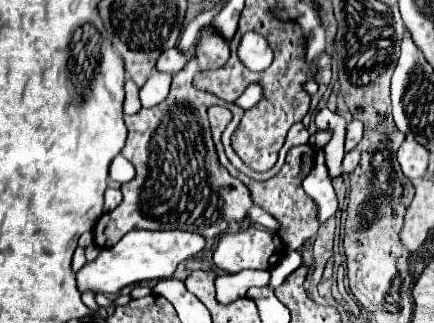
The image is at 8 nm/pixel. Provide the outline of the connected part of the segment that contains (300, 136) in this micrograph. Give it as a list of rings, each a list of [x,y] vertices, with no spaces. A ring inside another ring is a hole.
[[[295,123],[295,125],[289,129],[289,133],[287,133],[287,139],[285,139],[285,143],[279,151],[277,163],[275,163],[269,171],[259,173],[259,171],[251,171],[249,167],[245,167],[245,169],[243,169],[243,173],[245,173],[245,175],[249,175],[251,179],[259,179],[259,181],[269,179],[269,177],[273,177],[273,175],[277,175],[277,173],[281,171],[287,151],[289,151],[291,147],[295,147],[295,145],[305,145],[307,141],[309,141],[309,133],[307,133],[307,129],[303,127],[303,123]]]

